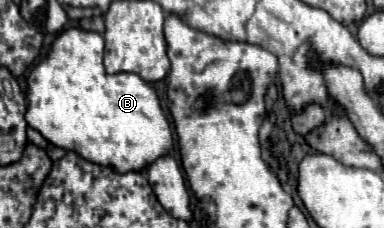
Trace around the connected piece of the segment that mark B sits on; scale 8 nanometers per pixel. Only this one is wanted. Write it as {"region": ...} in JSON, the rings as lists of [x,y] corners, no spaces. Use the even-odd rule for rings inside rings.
{"region":[[[68,28],[56,36],[46,58],[34,66],[28,76],[28,108],[26,122],[38,130],[50,144],[64,150],[74,150],[86,160],[100,166],[110,166],[116,172],[144,170],[156,158],[172,150],[170,124],[160,108],[156,92],[136,74],[106,74],[104,64],[104,38],[98,32],[86,32],[82,28]]]}

